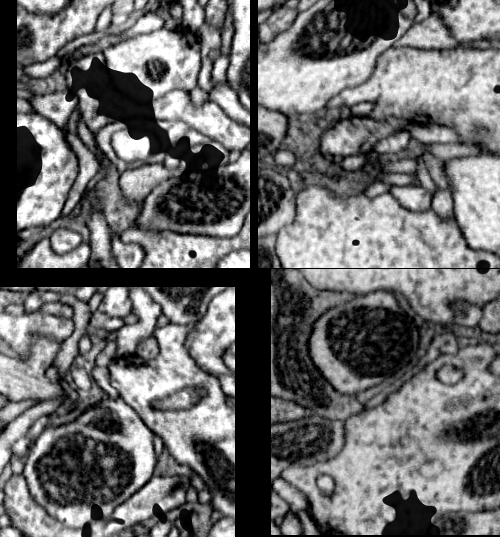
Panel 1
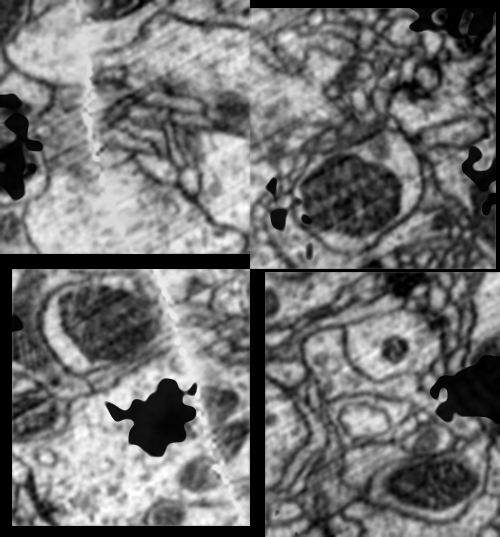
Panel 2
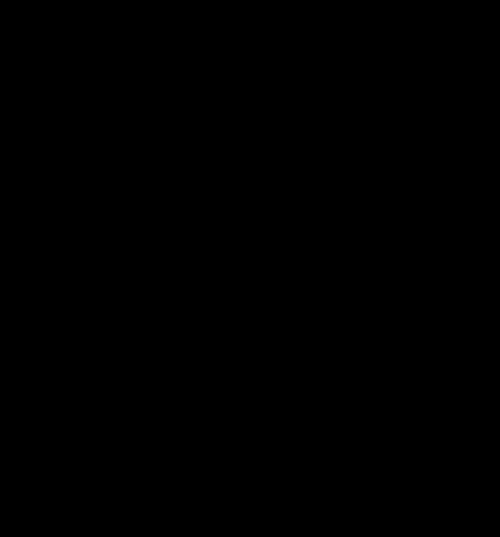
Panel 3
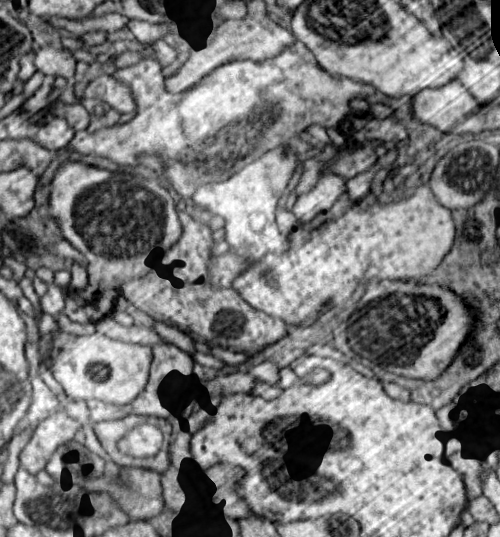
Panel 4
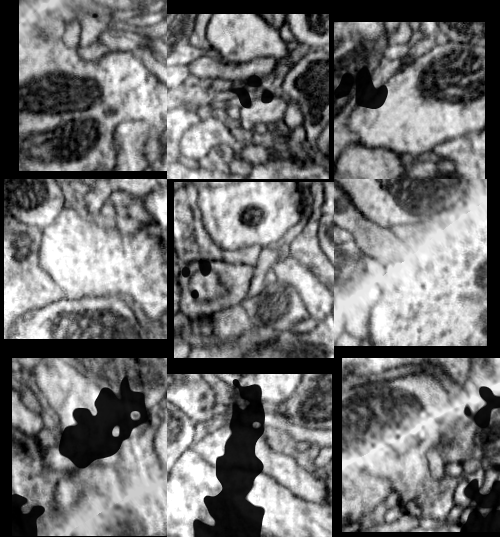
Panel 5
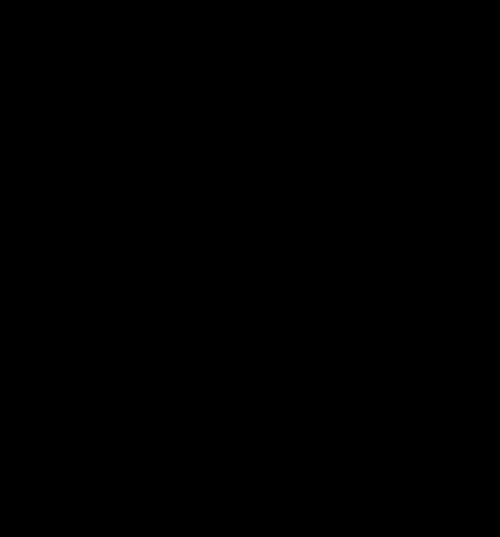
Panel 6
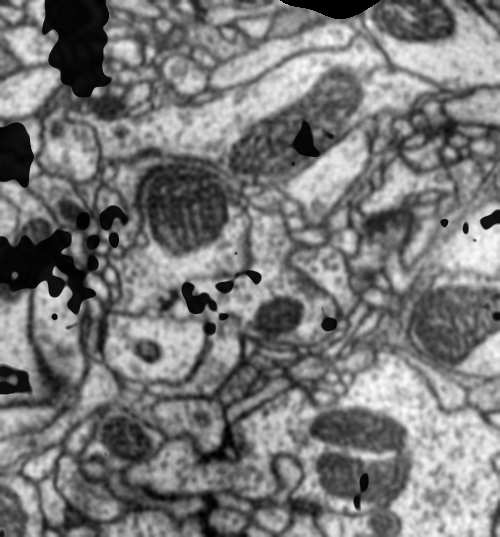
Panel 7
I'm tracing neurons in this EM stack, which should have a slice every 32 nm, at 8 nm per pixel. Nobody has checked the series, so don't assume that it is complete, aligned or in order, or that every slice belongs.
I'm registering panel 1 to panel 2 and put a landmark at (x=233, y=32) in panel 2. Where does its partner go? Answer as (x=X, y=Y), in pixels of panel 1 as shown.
(x=471, y=57)

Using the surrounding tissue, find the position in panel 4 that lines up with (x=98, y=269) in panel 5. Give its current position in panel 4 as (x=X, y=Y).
(x=397, y=251)

